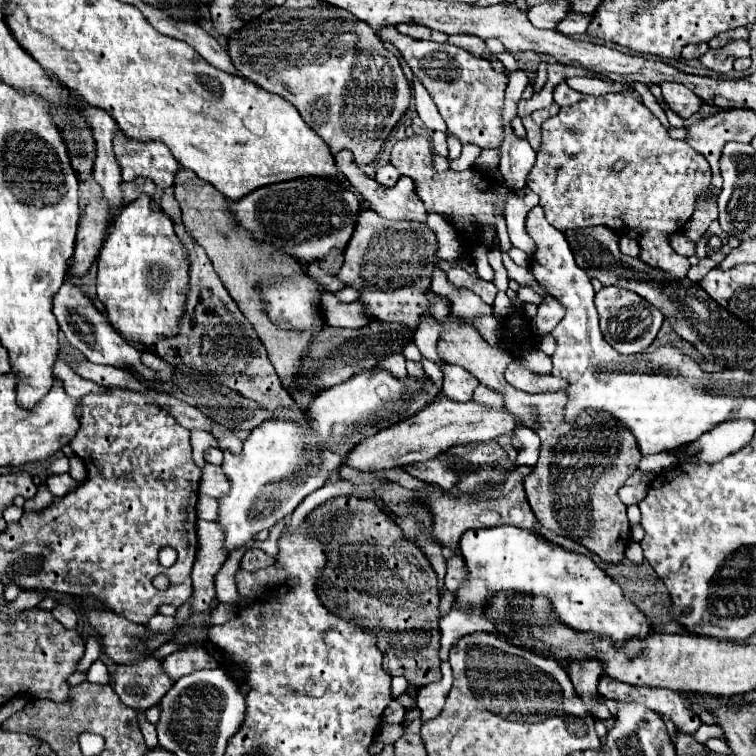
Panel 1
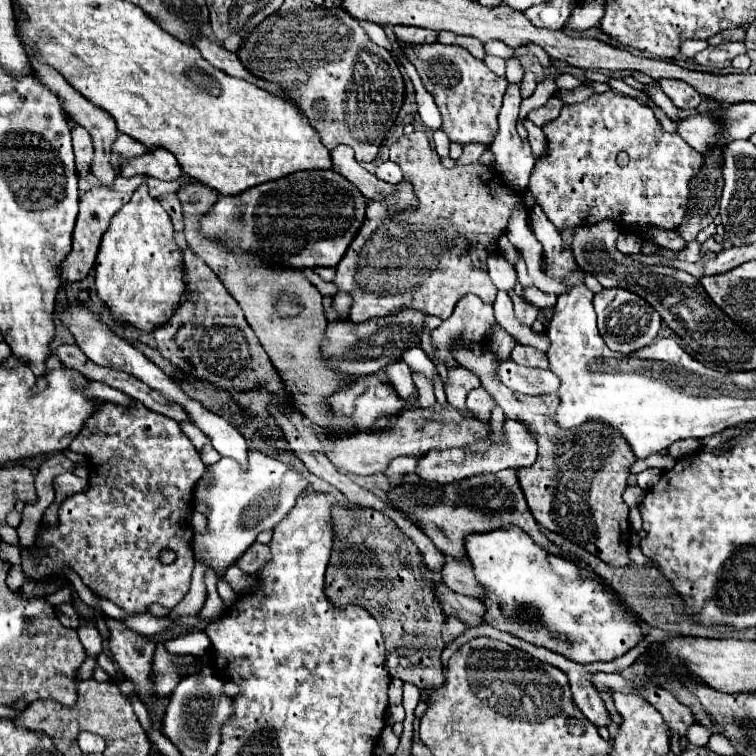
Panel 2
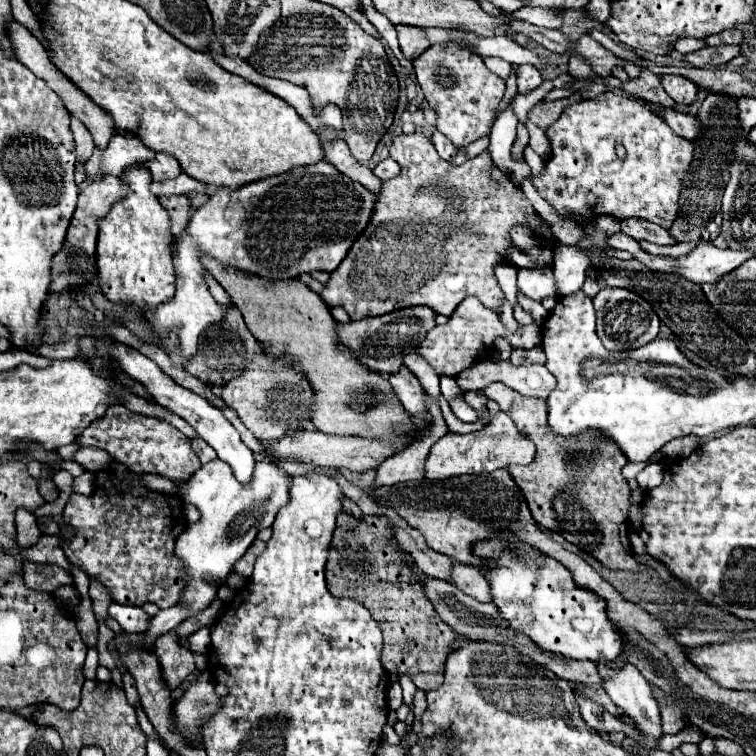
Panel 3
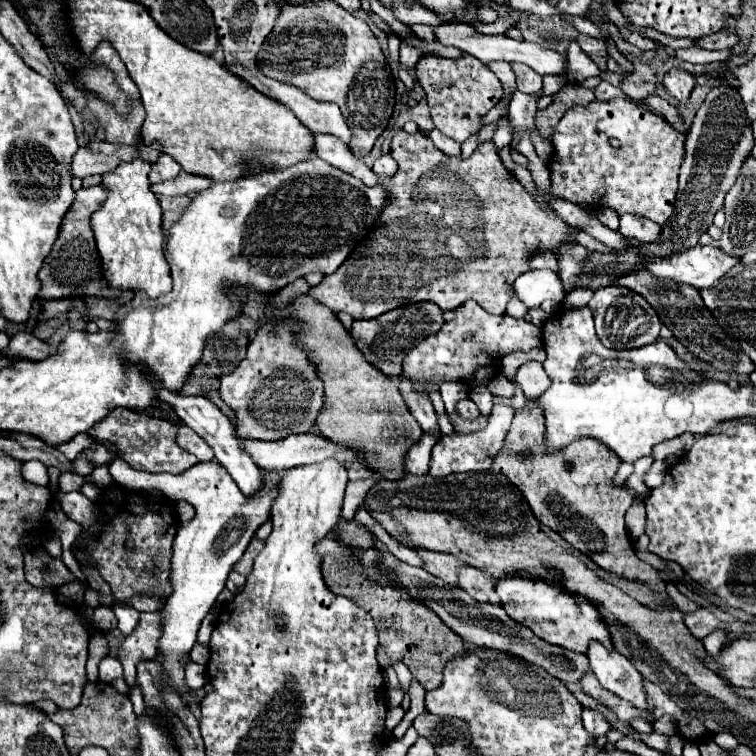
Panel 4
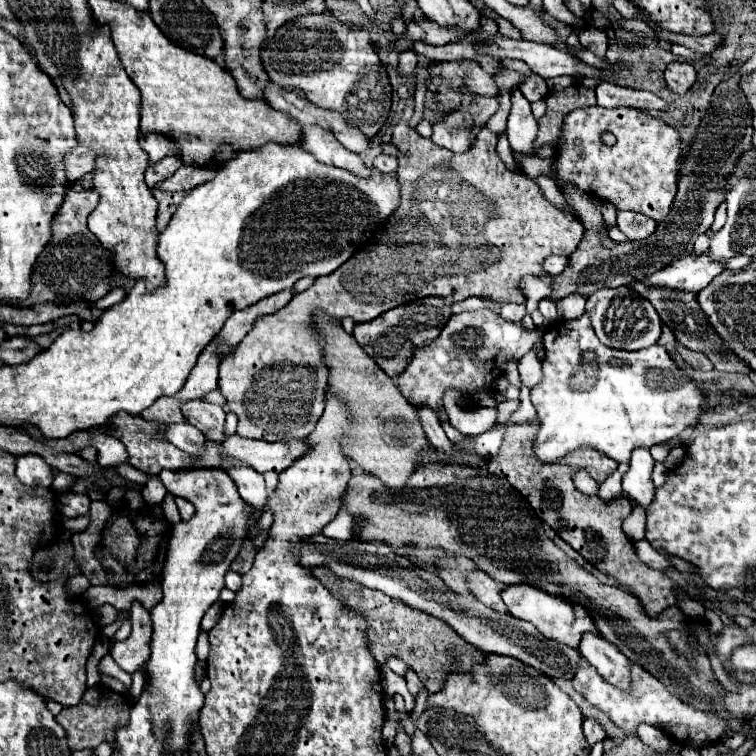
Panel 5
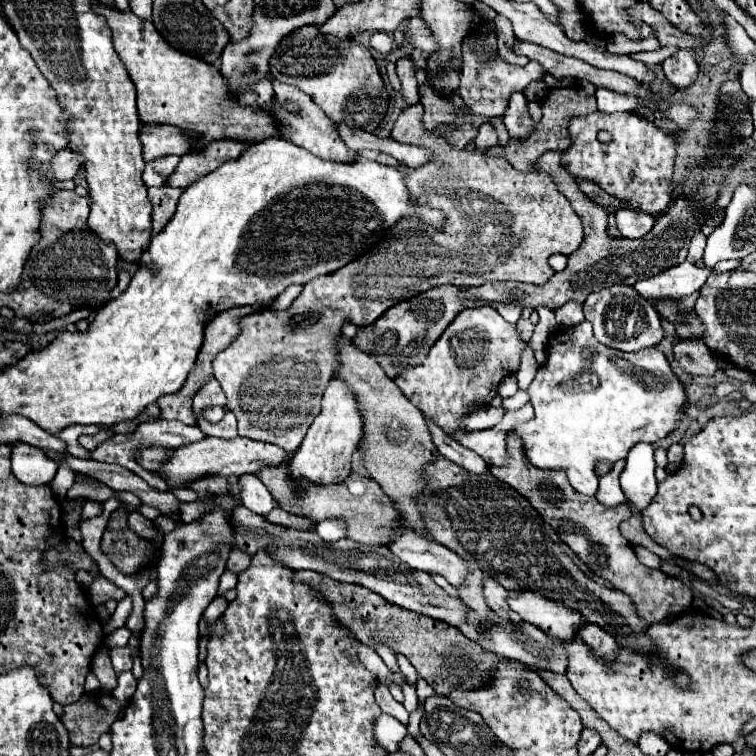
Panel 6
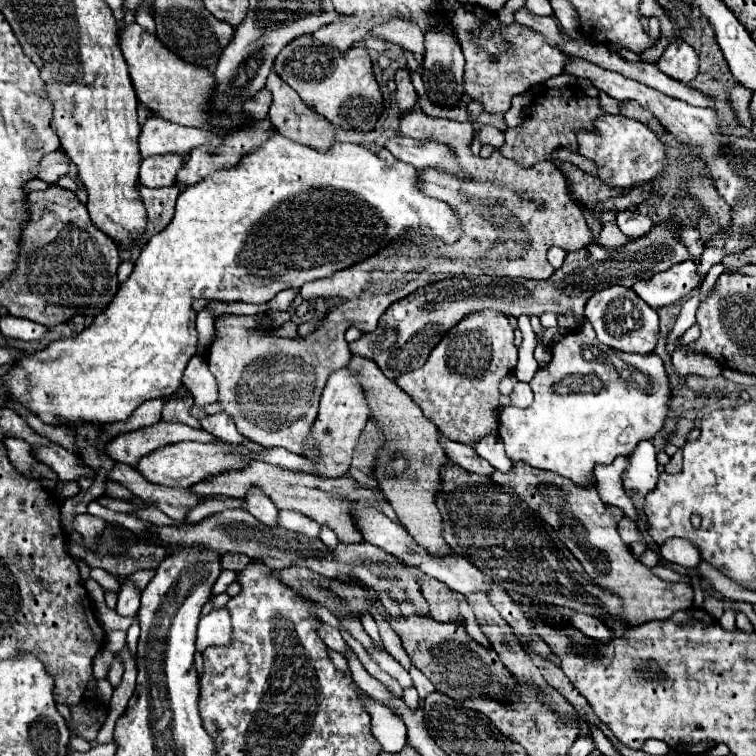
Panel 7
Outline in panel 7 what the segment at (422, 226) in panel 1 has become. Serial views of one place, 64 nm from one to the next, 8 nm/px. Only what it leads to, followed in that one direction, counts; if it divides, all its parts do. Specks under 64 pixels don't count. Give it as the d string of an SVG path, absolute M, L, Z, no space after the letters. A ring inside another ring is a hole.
M410 112L408 116L402 116L398 132L412 138L432 138L450 144L460 156L462 168L474 178L474 182L468 184L436 168L426 168L420 176L422 188L424 192L428 192L428 196L436 196L452 204L452 208L458 208L458 216L464 224L464 236L452 246L440 244L440 240L432 240L432 236L404 236L404 240L396 240L396 244L390 244L390 248L380 250L376 256L370 256L368 260L354 264L352 268L340 270L330 278L304 284L300 290L302 300L314 296L344 296L348 300L340 308L332 308L324 324L306 338L290 340L258 332L254 330L254 316L214 316L216 340L206 354L206 362L218 382L216 404L222 412L232 416L236 430L242 436L250 438L260 446L282 446L310 460L320 460L316 450L310 450L306 446L306 440L318 416L318 400L326 384L328 372L332 372L332 368L342 368L350 362L344 332L350 326L364 328L364 332L374 330L388 306L408 296L416 288L446 278L478 278L480 274L546 280L546 276L552 276L554 272L554 268L546 260L546 250L552 244L564 248L566 252L576 252L592 242L598 242L606 250L614 250L634 240L622 234L616 222L606 224L602 228L602 234L594 238L586 224L584 210L570 200L566 180L556 170L556 166L544 160L524 168L516 160L504 158L499 148L505 137L494 126L484 128L484 144L495 147L489 158L472 154L470 142L474 138L474 132L472 124L468 122L454 122L444 118L432 118L424 112ZM522 192L526 192L530 200L520 198ZM254 376L272 376L272 380L268 380L268 384L256 384ZM270 384L304 384L304 394L288 394L286 388L274 388ZM290 396L310 396L310 412L302 418L296 418L298 404L294 404L296 398ZM248 400L254 400L254 416L248 416ZM264 414L266 418L270 418L266 422L274 424L264 426Z

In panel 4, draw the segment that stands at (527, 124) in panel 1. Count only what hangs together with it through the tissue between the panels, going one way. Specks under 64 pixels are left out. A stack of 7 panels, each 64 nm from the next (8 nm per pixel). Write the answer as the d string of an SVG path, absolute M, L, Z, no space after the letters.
M536 127L532 129L532 143L536 146L536 154L538 154L544 162L550 162L550 160L552 160L554 146L552 146L550 140L540 140L540 138L538 138L538 130Z

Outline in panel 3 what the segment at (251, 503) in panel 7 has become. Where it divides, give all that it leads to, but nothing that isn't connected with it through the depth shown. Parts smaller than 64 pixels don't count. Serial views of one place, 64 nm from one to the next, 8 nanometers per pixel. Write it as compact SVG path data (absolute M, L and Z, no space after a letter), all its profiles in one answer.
M124 344L112 346L110 356L116 360L116 366L118 366L122 372L126 372L128 376L132 376L134 380L140 380L140 384L146 386L146 390L150 392L150 396L152 396L158 404L170 408L174 414L178 414L180 418L184 418L184 420L196 430L196 434L198 434L202 440L206 440L206 442L216 450L218 458L224 460L224 462L232 468L236 480L240 480L242 484L248 484L248 482L252 480L254 464L256 464L254 452L242 442L242 438L240 438L240 434L236 432L236 428L224 418L224 414L222 414L216 406L212 406L212 404L210 404L208 400L204 400L202 396L198 396L198 394L194 394L194 392L190 392L190 390L178 386L170 376L166 376L166 374L156 366L156 362L152 362L150 358L146 358L146 356L140 354L140 352L128 352L128 348L126 348Z

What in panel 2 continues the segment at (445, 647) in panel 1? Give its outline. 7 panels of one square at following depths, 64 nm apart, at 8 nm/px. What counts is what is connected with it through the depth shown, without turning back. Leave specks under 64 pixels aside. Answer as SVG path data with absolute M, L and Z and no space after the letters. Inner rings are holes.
M520 528L472 534L466 540L466 554L474 566L476 580L486 586L486 620L498 630L550 648L578 664L614 660L644 638L632 614L620 612L612 604L616 592L604 592L592 580L580 580L576 564L548 554ZM446 620L446 628L444 628L444 640L446 640L446 644L450 644L456 636L460 636L464 632L466 632L464 624L460 624L458 620Z

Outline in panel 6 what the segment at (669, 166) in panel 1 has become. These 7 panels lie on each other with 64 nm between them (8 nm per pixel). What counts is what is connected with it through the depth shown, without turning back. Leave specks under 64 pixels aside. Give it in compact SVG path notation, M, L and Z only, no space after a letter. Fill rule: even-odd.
M594 112L586 116L576 116L570 122L572 148L564 154L564 166L574 178L584 178L596 182L602 190L612 196L630 202L630 208L658 216L670 202L670 184L674 168L674 136L662 132L652 122L638 118L634 112L604 114ZM606 130L612 134L612 142L600 142L596 132Z

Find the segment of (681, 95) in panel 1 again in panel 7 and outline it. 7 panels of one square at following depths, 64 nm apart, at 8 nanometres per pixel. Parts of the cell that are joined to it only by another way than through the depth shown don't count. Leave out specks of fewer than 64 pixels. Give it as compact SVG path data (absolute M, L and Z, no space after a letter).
M670 38L662 58L656 64L664 74L680 82L690 82L698 74L698 56L682 38Z

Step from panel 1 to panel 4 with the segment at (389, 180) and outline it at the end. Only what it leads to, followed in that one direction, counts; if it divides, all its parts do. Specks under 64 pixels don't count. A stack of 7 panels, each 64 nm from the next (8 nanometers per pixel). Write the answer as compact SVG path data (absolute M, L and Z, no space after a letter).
M384 154L384 156L380 156L380 158L374 162L372 170L374 170L378 176L394 176L396 170L398 170L398 166L396 166L396 160L394 160L390 154Z

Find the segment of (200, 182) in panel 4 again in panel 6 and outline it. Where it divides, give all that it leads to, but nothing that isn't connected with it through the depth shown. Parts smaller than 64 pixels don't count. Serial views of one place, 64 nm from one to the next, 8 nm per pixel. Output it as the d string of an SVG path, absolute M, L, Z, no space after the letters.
M226 138L226 140L214 140L204 150L200 150L200 148L190 150L188 154L182 156L182 160L168 184L178 186L178 188L188 188L192 182L200 180L202 176L216 170L224 162L238 158L248 146L250 146L250 142Z

